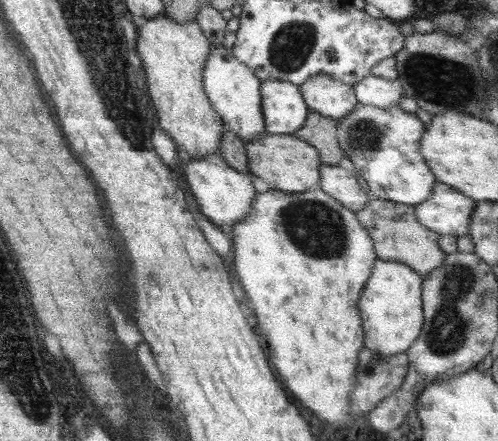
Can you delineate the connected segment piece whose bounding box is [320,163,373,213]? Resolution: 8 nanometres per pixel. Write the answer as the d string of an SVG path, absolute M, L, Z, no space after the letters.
M339 165L320 166L321 184L320 188L327 194L336 198L343 206L358 213L368 206L369 201L373 200L371 191L365 192L359 184L359 180Z

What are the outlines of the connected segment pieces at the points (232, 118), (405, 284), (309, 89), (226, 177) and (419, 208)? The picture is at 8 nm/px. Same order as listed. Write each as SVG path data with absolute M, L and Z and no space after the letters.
M222 43L212 44L212 54L208 56L204 70L204 87L212 105L224 119L224 124L236 132L245 144L255 141L266 131L262 86L263 81L256 71L241 62L232 48L225 48Z
M378 258L361 293L360 315L364 322L365 347L383 356L407 353L424 329L424 277L405 263Z
M327 75L311 77L300 89L311 111L337 120L353 112L360 104L354 86Z
M220 153L200 159L191 158L188 163L180 164L178 170L190 185L201 212L221 228L230 230L251 212L252 202L258 195L253 180L248 174L235 170Z
M438 180L432 196L416 206L416 215L429 230L459 239L471 234L472 214L477 203L468 195Z

